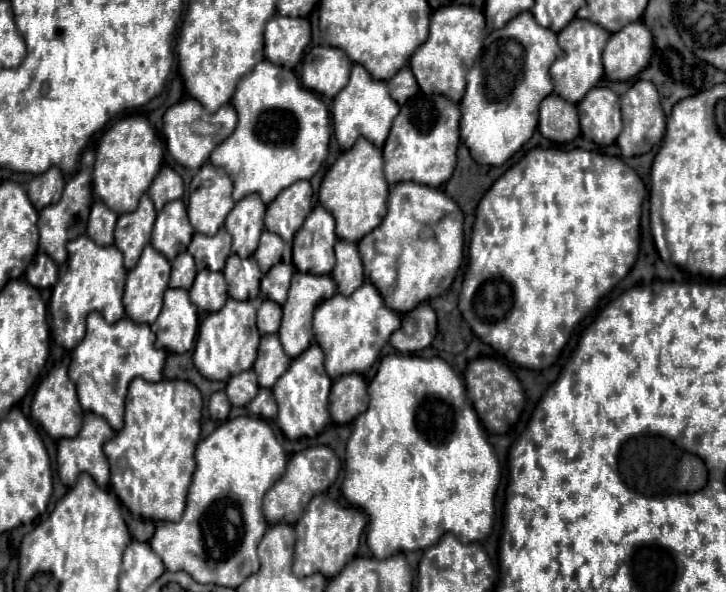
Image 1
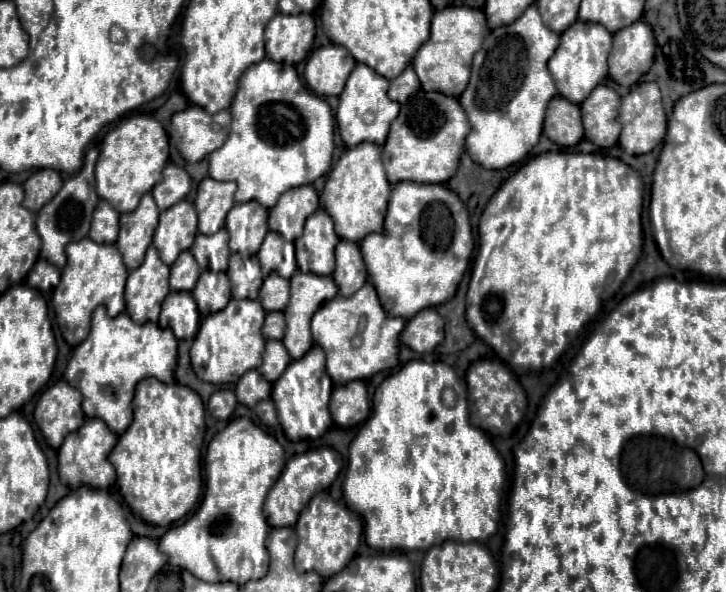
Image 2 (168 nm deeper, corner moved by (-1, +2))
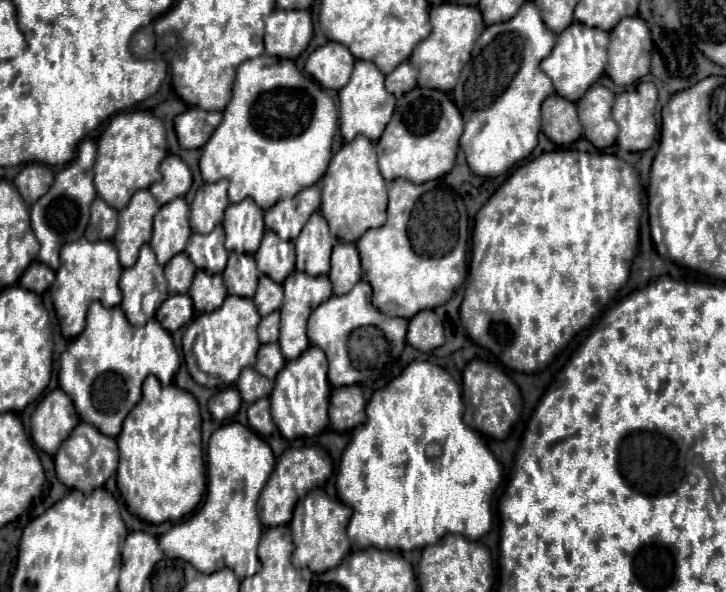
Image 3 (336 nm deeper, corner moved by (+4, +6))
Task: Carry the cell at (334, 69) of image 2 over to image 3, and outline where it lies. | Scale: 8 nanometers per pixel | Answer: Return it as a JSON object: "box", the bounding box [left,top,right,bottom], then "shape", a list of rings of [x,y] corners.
{"box":[304,42,356,90],"shape":[[[328,42],[328,44],[316,48],[308,56],[304,70],[318,84],[322,84],[322,88],[340,90],[348,82],[354,62],[356,62],[356,58],[350,54],[350,50],[344,44]]]}

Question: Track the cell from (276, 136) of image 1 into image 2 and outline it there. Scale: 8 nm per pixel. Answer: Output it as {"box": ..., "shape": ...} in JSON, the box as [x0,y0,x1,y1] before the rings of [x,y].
{"box":[209,58,335,208],"shape":[[[265,58],[247,68],[239,80],[231,116],[233,124],[227,140],[209,154],[209,176],[237,182],[235,202],[255,200],[273,208],[283,192],[313,184],[331,170],[335,148],[331,106],[303,86],[293,66]]]}

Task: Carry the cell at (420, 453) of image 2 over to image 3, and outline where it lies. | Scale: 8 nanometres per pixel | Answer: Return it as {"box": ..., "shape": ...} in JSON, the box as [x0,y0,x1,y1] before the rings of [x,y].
{"box":[336,362,502,552],"shape":[[[410,362],[400,376],[396,376],[392,382],[388,382],[382,390],[376,390],[366,406],[366,416],[368,420],[364,424],[360,424],[358,428],[352,430],[352,440],[348,444],[348,448],[342,454],[342,462],[340,462],[340,470],[338,470],[338,480],[336,480],[336,488],[338,488],[338,498],[352,508],[352,518],[348,524],[348,536],[350,540],[358,546],[358,548],[382,548],[382,550],[400,550],[400,552],[408,552],[414,548],[424,548],[430,544],[436,544],[442,536],[446,534],[460,534],[466,536],[468,540],[478,540],[480,536],[484,536],[490,526],[492,526],[492,514],[490,514],[490,502],[492,502],[492,494],[496,490],[496,486],[500,484],[502,478],[502,468],[500,462],[496,460],[496,456],[490,452],[490,448],[486,446],[484,438],[480,434],[476,434],[474,430],[470,430],[464,422],[462,422],[462,396],[460,396],[460,386],[454,382],[454,378],[440,366],[432,364],[432,362]]]}

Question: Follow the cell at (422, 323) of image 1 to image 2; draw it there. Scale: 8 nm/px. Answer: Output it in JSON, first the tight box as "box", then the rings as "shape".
{"box":[403,308,443,352],"shape":[[[425,308],[419,316],[413,316],[403,330],[403,344],[415,352],[433,352],[443,342],[443,318],[433,310]]]}

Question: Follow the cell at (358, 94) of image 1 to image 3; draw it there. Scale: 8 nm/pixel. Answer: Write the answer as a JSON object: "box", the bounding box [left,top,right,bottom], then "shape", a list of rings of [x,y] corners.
{"box":[338,60,396,142],"shape":[[[358,60],[354,64],[354,72],[348,84],[338,92],[338,98],[340,98],[340,132],[346,142],[354,140],[354,136],[358,134],[376,142],[382,136],[382,130],[390,122],[392,112],[396,108],[396,98],[384,88],[384,74],[372,62],[364,60]]]}

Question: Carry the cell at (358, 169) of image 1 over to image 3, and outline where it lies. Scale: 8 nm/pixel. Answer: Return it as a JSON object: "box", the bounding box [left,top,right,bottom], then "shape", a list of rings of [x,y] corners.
{"box":[320,136,386,242],"shape":[[[356,136],[332,156],[320,186],[320,212],[326,216],[332,236],[344,242],[356,242],[366,230],[378,228],[386,222],[386,182],[378,170],[376,148],[366,136]]]}

